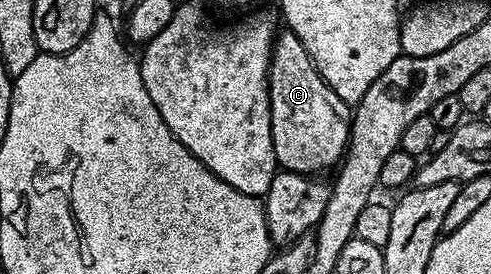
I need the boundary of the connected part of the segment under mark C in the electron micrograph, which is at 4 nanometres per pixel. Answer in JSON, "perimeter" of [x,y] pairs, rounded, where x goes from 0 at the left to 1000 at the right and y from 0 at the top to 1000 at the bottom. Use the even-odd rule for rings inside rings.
{"perimeter":[[[591,109],[566,120],[552,179],[552,259],[544,266],[548,387],[552,391],[552,485],[560,591],[570,617],[619,635],[658,635],[664,613],[680,617],[697,588],[715,504],[717,398],[654,285],[646,241],[629,212],[629,182],[613,168],[613,139]]]}

